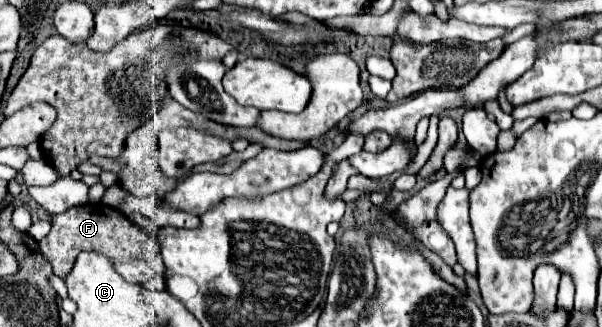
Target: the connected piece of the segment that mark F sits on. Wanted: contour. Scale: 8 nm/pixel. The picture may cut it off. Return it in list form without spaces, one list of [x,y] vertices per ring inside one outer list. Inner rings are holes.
[[[78,205],[72,207],[60,215],[52,215],[52,231],[44,237],[44,257],[50,261],[54,273],[58,277],[64,277],[80,251],[98,251],[112,259],[116,265],[116,271],[130,283],[144,285],[154,277],[154,271],[150,267],[150,261],[160,253],[160,243],[150,239],[146,231],[138,229],[134,223],[130,223],[120,211],[108,205]]]

